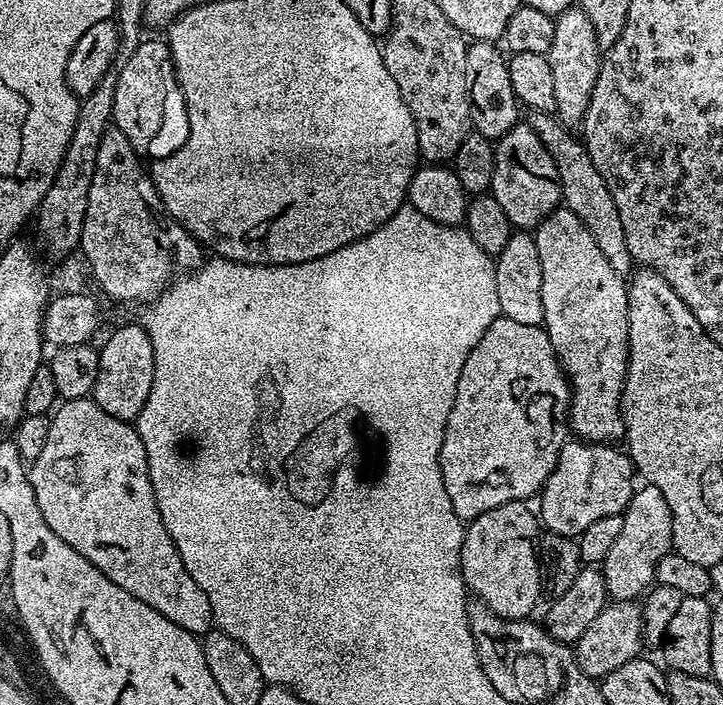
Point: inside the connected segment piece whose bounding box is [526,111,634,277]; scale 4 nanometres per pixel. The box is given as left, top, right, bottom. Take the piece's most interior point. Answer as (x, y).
(583, 191)

